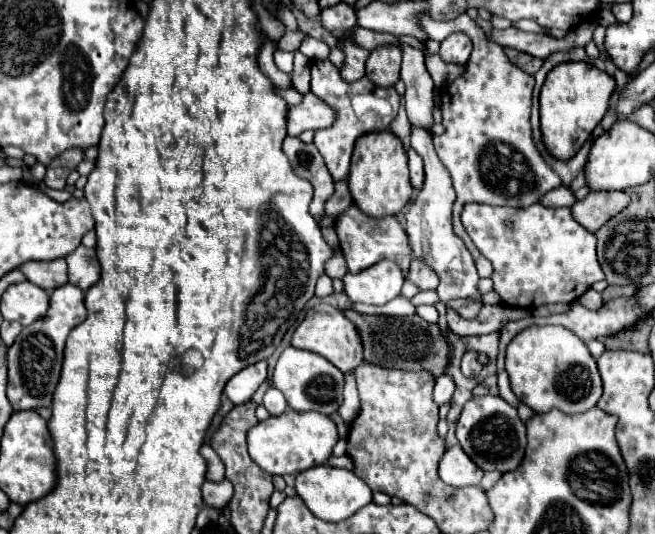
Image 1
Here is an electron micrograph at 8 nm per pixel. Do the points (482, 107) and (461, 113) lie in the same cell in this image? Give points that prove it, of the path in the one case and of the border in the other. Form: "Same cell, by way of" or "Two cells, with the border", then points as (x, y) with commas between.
Same cell, by way of (470, 114)

